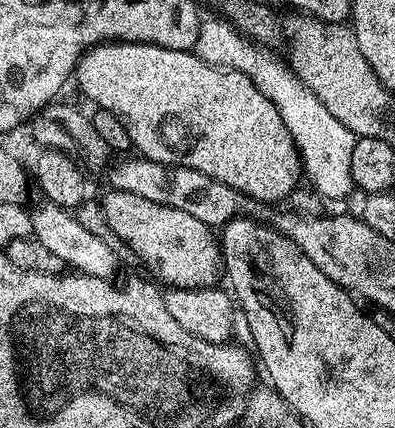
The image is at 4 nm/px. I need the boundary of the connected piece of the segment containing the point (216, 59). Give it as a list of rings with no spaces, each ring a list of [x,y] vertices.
[[[221,16],[214,18],[203,17],[199,24],[199,35],[196,37],[195,46],[192,53],[204,64],[218,66],[222,70],[235,70],[252,80],[252,84],[280,112],[280,120],[288,128],[288,132],[294,141],[294,147],[298,150],[298,161],[302,164],[302,174],[305,181],[309,183],[313,190],[324,200],[330,198],[338,202],[341,198],[346,198],[350,193],[355,193],[356,187],[352,180],[352,148],[354,147],[355,134],[316,96],[290,69],[285,61],[273,58],[268,51],[264,50],[255,39],[245,35],[241,30],[237,30]]]

